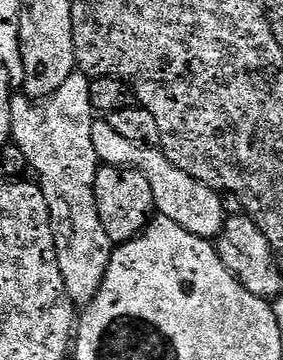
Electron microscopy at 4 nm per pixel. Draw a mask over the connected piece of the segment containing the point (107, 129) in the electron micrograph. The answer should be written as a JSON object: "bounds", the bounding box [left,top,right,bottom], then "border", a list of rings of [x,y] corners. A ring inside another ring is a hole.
{"bounds":[91,120,227,240],"border":[[[107,120],[94,121],[91,140],[95,140],[95,152],[104,165],[132,166],[134,170],[141,170],[143,176],[147,176],[147,184],[151,184],[153,193],[153,204],[160,217],[175,220],[175,224],[187,228],[187,232],[200,238],[213,240],[221,233],[227,217],[225,206],[221,203],[222,195],[180,171],[160,149],[123,140],[123,136],[119,136],[119,132],[115,132],[115,128],[111,128]]]}

